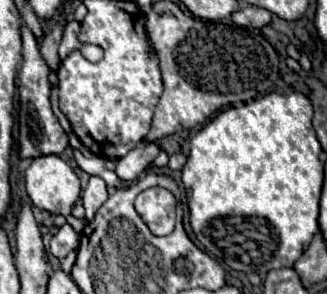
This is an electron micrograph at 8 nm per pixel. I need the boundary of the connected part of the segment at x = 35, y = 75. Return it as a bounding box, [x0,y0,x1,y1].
[19,26,67,158]

